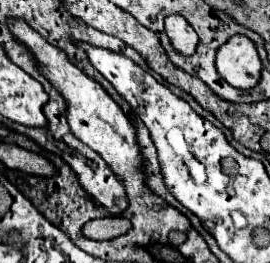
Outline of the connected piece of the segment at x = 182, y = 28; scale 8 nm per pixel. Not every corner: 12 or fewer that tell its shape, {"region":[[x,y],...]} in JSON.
{"region":[[167,16],[165,32],[171,46],[191,56],[197,34],[183,16]]}

